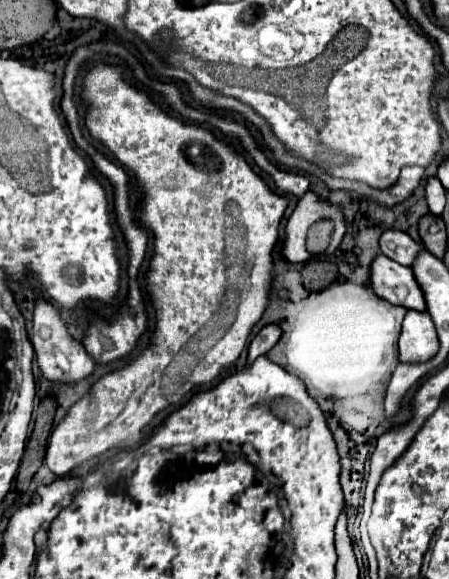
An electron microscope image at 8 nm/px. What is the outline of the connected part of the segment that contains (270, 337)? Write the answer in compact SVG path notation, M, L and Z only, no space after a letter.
M267 324L265 328L261 328L259 334L249 344L249 362L253 362L257 356L267 354L277 344L279 338L281 338L281 328L277 324Z

